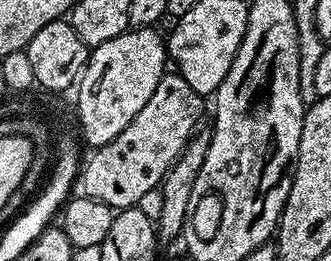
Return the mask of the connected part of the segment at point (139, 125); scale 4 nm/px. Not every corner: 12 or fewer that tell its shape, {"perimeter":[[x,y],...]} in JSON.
{"perimeter":[[178,74],[82,168],[114,210],[159,188],[205,97]]}

